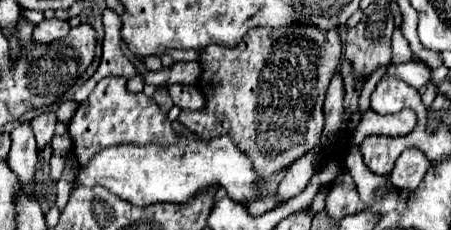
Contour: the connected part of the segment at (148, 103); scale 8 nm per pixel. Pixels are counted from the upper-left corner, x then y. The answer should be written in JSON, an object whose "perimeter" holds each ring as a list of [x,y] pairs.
{"perimeter":[[[111,76],[103,78],[89,98],[79,104],[75,116],[69,122],[69,136],[73,140],[73,156],[83,168],[95,154],[113,144],[177,144],[177,132],[171,128],[167,114],[159,110],[153,98],[145,94],[133,94],[127,90],[127,78]]]}

